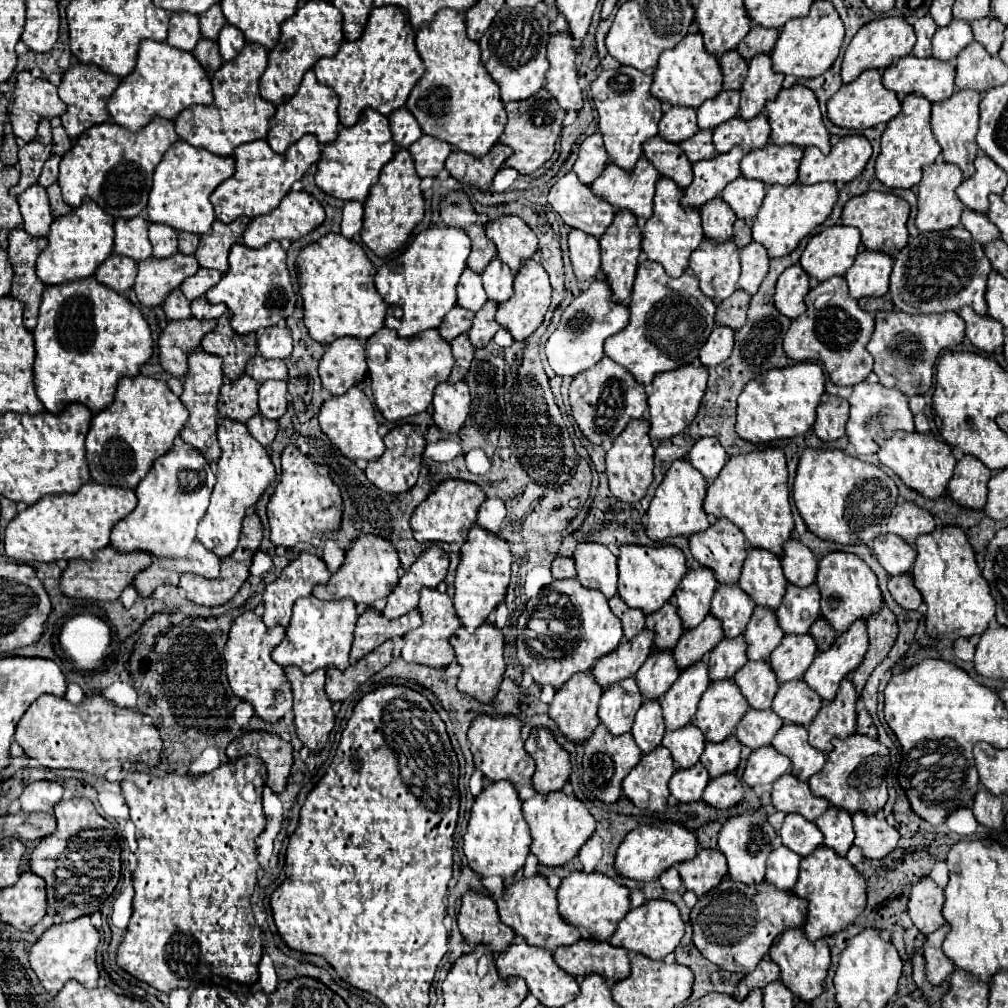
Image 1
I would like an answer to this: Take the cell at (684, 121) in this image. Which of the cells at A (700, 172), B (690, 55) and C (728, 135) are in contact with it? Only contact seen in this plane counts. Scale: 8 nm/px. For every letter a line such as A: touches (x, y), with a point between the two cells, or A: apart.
A: apart
B: touches (685, 106)
C: apart

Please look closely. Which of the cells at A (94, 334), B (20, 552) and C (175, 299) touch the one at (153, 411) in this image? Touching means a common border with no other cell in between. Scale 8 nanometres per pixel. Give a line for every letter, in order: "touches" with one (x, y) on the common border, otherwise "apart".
A: touches (115, 391)
B: touches (112, 486)
C: apart

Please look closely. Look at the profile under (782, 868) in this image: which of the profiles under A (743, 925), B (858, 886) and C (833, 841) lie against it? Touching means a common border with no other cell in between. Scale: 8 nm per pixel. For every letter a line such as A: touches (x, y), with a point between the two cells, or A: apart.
A: touches (775, 887)
B: touches (798, 875)
C: apart

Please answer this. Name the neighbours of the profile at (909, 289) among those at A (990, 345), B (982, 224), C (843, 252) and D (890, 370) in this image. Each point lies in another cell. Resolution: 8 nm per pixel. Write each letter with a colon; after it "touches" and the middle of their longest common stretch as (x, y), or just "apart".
A: touches (973, 310)
B: touches (971, 235)
C: apart
D: touches (924, 313)

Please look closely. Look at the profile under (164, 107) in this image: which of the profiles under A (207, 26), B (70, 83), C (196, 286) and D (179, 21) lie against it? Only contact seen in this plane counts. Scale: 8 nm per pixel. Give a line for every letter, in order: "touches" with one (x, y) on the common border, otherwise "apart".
A: apart
B: touches (109, 99)
C: apart
D: touches (177, 48)

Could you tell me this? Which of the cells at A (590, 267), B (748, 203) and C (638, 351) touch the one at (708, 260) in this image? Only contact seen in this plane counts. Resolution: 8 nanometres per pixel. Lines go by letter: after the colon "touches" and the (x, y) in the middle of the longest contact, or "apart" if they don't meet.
A: apart
B: apart
C: touches (700, 288)

